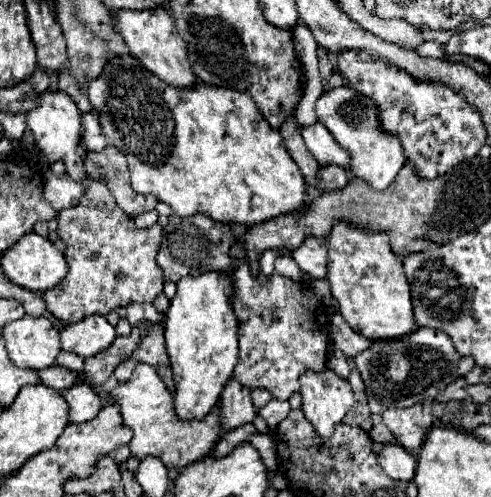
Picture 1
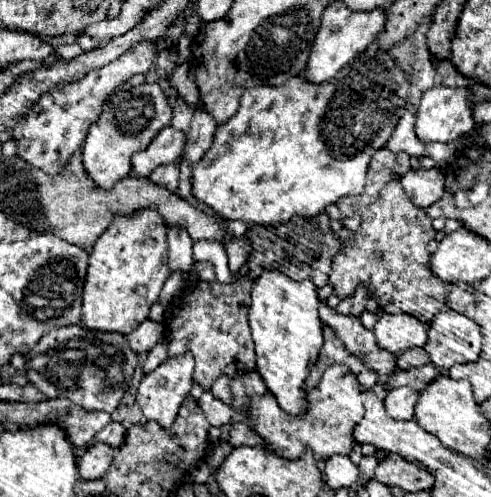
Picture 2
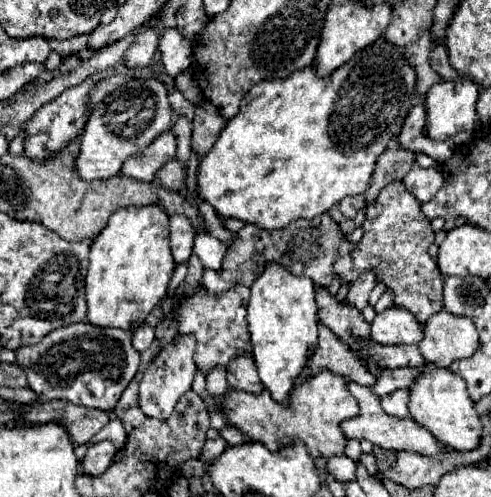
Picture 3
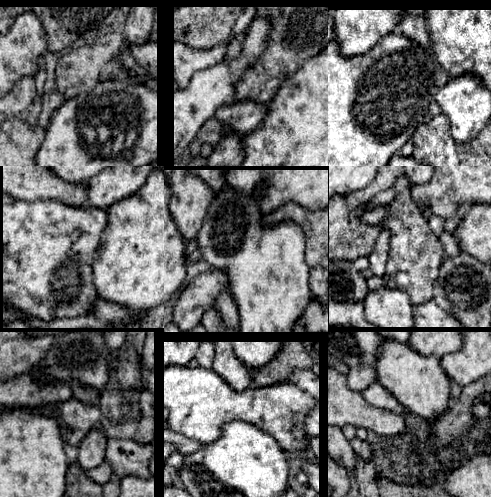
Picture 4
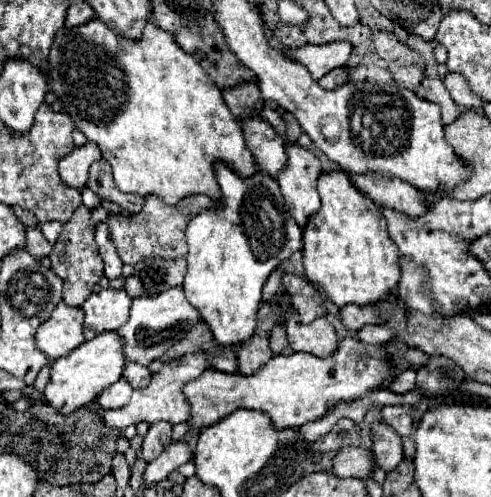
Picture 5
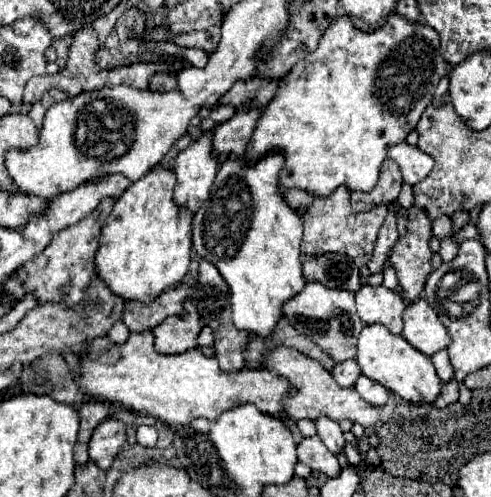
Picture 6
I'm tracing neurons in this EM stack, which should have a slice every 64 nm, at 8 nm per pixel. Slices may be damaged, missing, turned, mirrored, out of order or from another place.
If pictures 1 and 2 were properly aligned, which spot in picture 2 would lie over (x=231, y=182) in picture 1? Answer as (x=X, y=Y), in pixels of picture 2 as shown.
(x=259, y=182)

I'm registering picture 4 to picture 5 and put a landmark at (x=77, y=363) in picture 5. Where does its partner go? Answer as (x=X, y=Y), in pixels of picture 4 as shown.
(x=412, y=363)

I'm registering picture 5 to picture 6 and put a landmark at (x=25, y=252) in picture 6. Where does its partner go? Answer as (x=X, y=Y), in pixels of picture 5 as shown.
(x=465, y=252)

